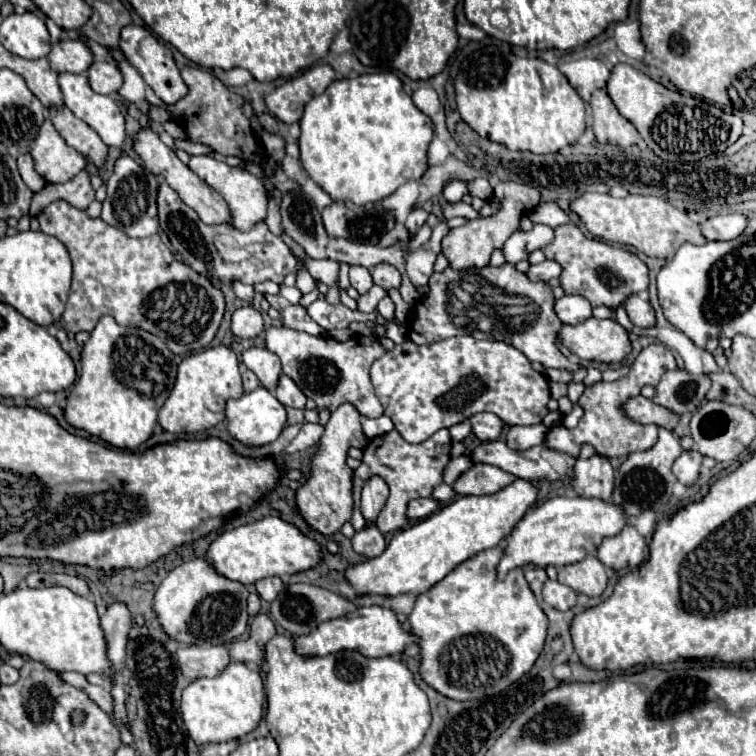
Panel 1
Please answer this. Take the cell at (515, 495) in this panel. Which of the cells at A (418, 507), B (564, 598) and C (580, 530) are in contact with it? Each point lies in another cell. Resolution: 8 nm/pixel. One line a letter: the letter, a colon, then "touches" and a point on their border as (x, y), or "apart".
A: touches (431, 513)
B: apart
C: touches (518, 521)

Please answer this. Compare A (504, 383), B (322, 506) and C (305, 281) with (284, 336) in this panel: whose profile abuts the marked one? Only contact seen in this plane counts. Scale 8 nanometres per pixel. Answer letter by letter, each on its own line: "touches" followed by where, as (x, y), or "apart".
A: touches (373, 385)
B: touches (350, 403)
C: apart

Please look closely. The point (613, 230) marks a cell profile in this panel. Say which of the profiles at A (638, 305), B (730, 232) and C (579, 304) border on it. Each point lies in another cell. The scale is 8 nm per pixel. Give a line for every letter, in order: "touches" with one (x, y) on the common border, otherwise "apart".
A: apart
B: touches (702, 234)
C: apart

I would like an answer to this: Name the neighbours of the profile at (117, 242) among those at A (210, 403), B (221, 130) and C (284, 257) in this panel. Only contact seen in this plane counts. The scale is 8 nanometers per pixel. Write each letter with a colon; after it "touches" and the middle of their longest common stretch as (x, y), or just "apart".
A: touches (198, 350)
B: apart
C: touches (189, 265)

